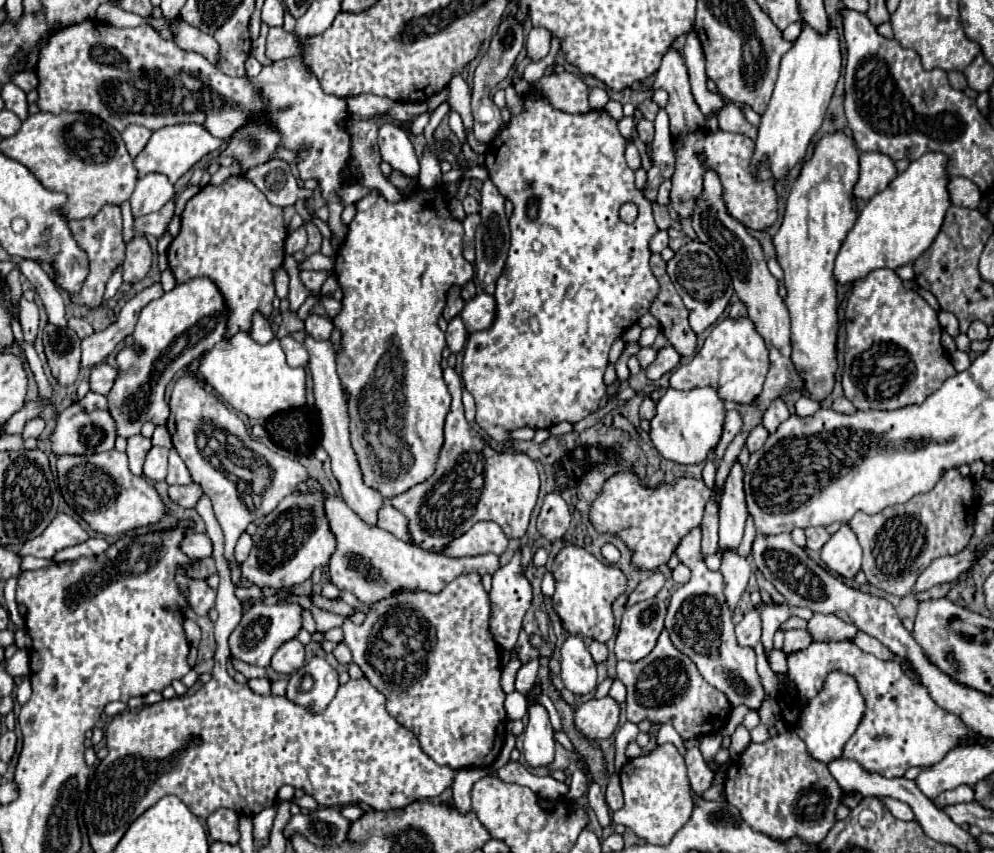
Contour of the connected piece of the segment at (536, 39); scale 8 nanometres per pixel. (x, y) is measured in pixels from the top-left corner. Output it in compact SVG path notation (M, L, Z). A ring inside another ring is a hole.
M532 28L526 42L526 51L530 60L536 62L546 58L550 50L550 40L552 40L552 32L548 28Z

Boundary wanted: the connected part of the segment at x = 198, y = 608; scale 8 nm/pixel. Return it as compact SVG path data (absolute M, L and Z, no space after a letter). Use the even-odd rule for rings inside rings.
M182 566L178 568L178 590L186 596L188 606L198 614L198 616L208 616L208 612L216 604L216 594L218 590L208 586L208 580L202 578L190 578L188 568Z

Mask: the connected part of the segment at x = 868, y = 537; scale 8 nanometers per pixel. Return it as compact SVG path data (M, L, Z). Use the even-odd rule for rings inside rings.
M948 468L942 472L938 484L928 492L928 494L918 494L910 498L904 504L894 504L890 508L884 508L880 514L856 514L850 520L852 530L856 532L860 546L864 550L864 560L862 560L862 572L866 574L868 582L874 584L876 588L882 588L890 594L904 596L912 592L912 586L916 582L916 576L932 564L932 560L940 556L954 556L970 544L970 536L974 534L974 512L978 510L978 500L974 496L974 480L972 476L962 476L958 468Z

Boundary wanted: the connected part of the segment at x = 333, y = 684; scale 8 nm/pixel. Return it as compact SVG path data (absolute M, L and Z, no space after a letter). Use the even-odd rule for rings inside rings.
M314 656L290 676L286 696L302 706L312 706L312 712L322 712L336 696L338 686L338 672L324 658Z

